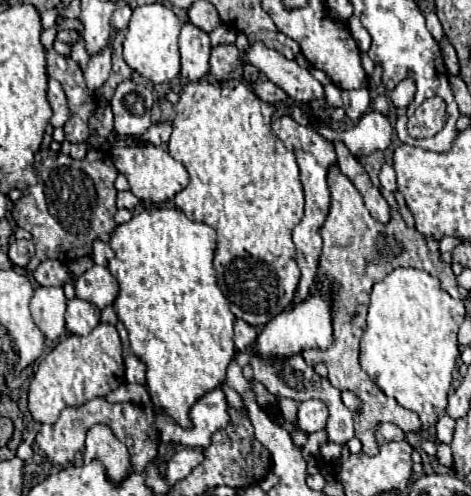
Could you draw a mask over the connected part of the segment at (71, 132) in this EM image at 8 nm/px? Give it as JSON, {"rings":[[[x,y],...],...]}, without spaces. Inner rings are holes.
{"rings":[[[54,48],[46,54],[48,60],[48,76],[56,78],[68,98],[70,106],[70,118],[64,124],[66,140],[72,144],[86,142],[90,138],[90,118],[96,110],[96,102],[92,100],[92,94],[86,88],[86,80],[82,74],[82,68],[70,58],[58,54]]]}

